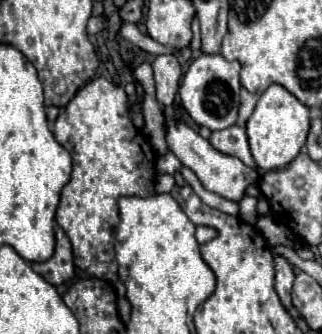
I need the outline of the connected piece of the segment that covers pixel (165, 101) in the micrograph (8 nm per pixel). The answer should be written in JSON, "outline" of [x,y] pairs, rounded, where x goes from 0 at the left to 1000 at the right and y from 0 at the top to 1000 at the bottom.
{"outline":[[[488,168],[475,186],[481,216],[481,287],[506,323],[531,323],[556,269],[562,198],[543,168]]]}

